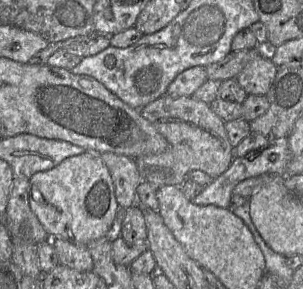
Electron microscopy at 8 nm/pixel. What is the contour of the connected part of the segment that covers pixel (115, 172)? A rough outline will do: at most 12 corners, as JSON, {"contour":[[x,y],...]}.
{"contour":[[99,156],[110,172],[120,210],[137,204],[136,160]]}

